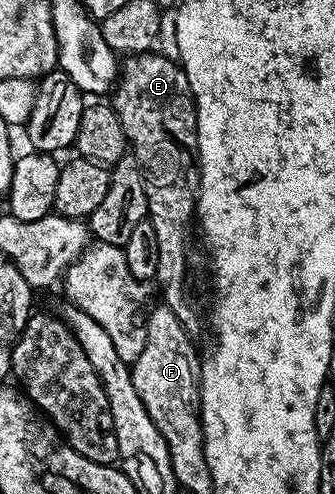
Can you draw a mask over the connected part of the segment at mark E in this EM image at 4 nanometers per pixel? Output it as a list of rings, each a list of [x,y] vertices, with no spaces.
[[[152,51],[149,53],[137,53],[128,56],[122,62],[121,72],[117,84],[113,89],[113,108],[115,114],[121,119],[121,127],[125,127],[125,135],[127,136],[127,143],[130,152],[137,159],[139,170],[143,176],[143,186],[145,187],[145,199],[147,200],[147,216],[153,227],[153,231],[157,231],[157,271],[154,275],[154,280],[159,281],[159,285],[163,288],[163,297],[161,297],[162,304],[167,305],[173,311],[173,315],[177,315],[177,319],[189,331],[195,331],[199,325],[199,313],[195,310],[195,305],[191,302],[191,293],[187,290],[187,244],[191,241],[191,229],[193,233],[193,222],[196,220],[195,216],[195,199],[197,196],[197,150],[195,144],[197,143],[197,123],[195,122],[195,97],[191,93],[191,84],[185,75],[182,65],[176,63],[170,56],[164,55],[159,51]]]

